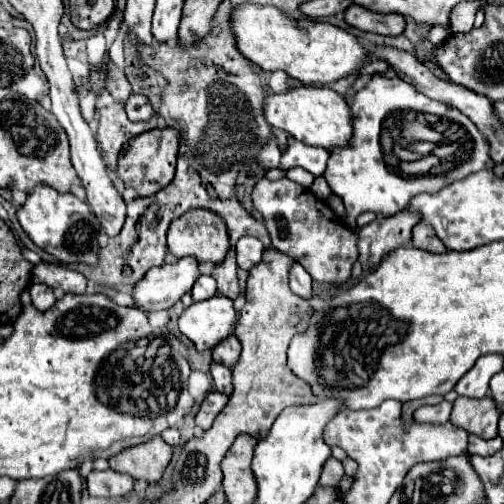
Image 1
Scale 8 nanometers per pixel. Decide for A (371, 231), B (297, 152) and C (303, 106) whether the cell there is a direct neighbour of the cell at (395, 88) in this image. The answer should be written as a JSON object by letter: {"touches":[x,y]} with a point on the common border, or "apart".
{"A":{"touches":[393,214]},"B":{"touches":[326,163]},"C":{"touches":[351,130]}}

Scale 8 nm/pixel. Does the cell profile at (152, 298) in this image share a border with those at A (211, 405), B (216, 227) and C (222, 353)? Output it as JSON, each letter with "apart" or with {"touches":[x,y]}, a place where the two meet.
{"A":"apart","B":{"touches":[191,257]},"C":"apart"}

